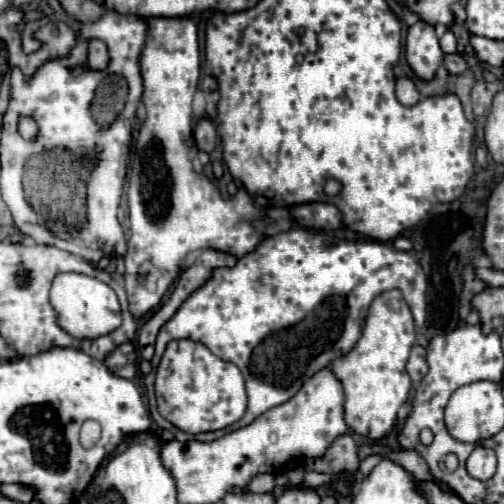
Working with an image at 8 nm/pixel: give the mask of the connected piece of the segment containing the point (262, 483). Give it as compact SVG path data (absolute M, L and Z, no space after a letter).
M262 474L256 476L250 484L248 484L250 492L258 492L258 494L270 494L274 492L274 476L272 474Z

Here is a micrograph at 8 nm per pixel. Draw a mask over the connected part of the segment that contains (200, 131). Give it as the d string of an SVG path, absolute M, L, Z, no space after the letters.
M200 120L200 124L194 130L194 140L198 150L212 152L216 148L216 128L210 120Z

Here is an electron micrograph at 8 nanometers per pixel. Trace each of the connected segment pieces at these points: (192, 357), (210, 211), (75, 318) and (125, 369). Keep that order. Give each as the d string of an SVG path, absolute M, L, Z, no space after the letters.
M174 340L168 344L156 370L156 400L160 414L190 434L226 428L246 412L244 378L238 366L220 360L202 342L194 340Z
M150 18L148 20L148 42L142 50L142 78L144 78L144 106L146 120L140 128L140 136L136 142L136 158L132 162L132 174L128 180L128 210L130 210L130 226L132 236L128 240L126 254L126 294L130 300L130 312L134 318L144 316L148 310L160 304L162 296L170 288L170 284L182 272L182 260L188 252L194 250L216 250L232 254L234 258L242 258L258 248L258 244L266 238L254 226L256 220L266 216L266 210L256 206L250 194L240 188L234 198L222 198L216 184L198 174L192 166L192 160L186 154L186 144L192 140L192 96L196 92L196 84L200 78L200 52L198 52L198 34L196 24L190 18Z
M58 274L50 290L50 304L58 314L58 326L78 340L110 334L122 324L116 292L108 284L84 274Z
M126 342L126 344L120 344L118 348L114 348L108 354L106 360L104 360L104 364L116 376L134 378L134 374L136 374L136 360L138 360L138 356L136 356L134 344L132 342Z

